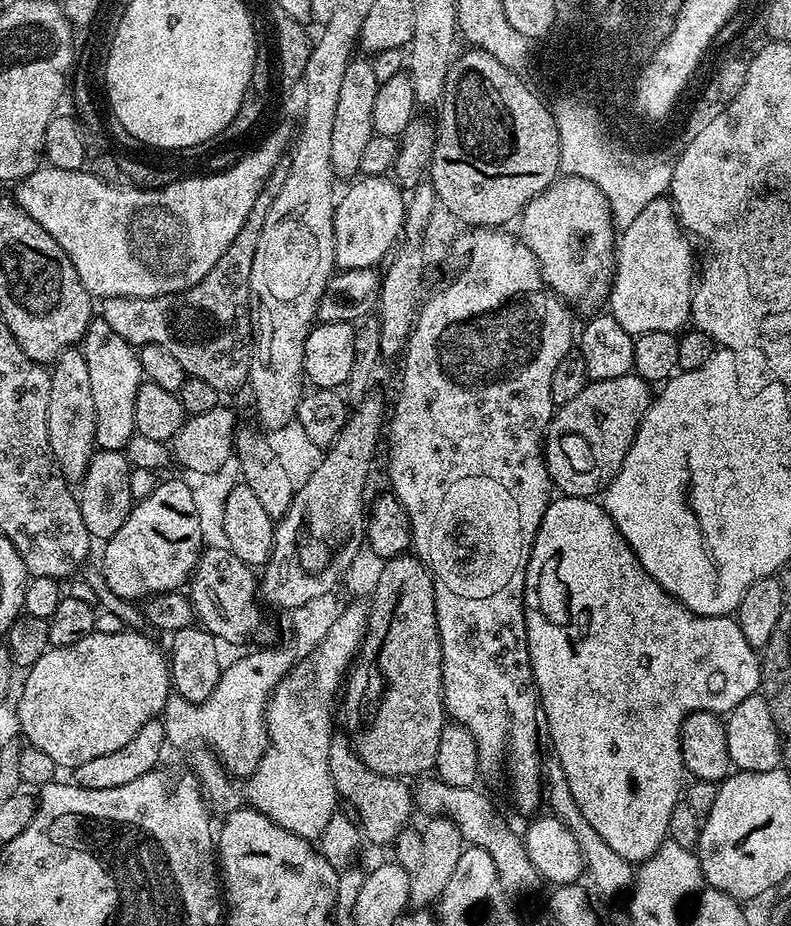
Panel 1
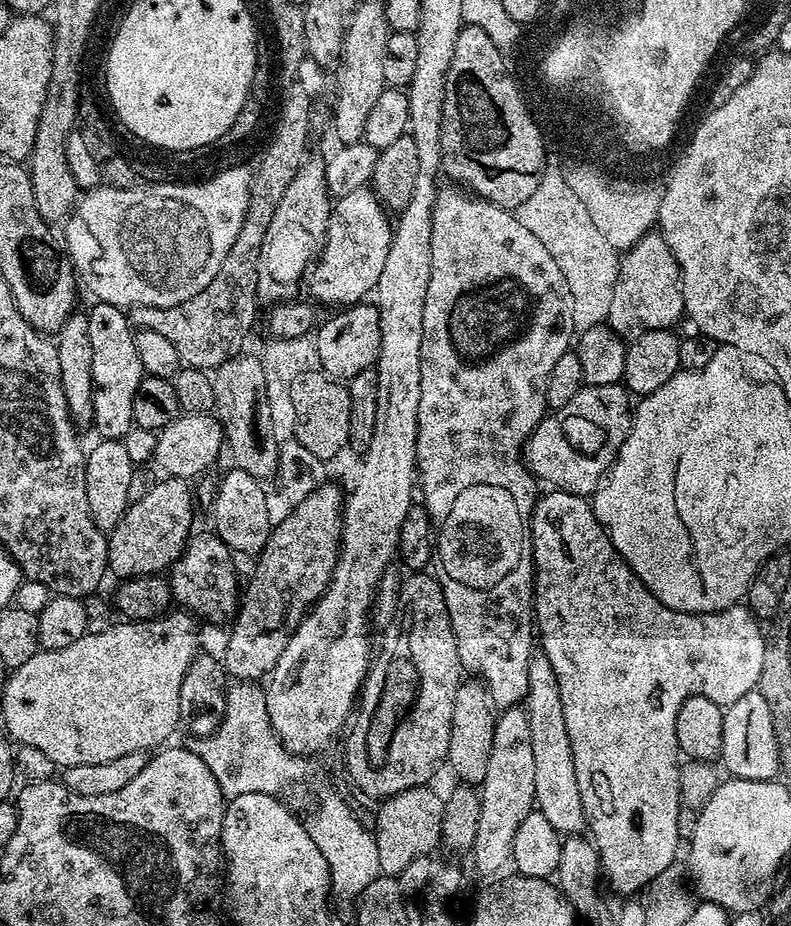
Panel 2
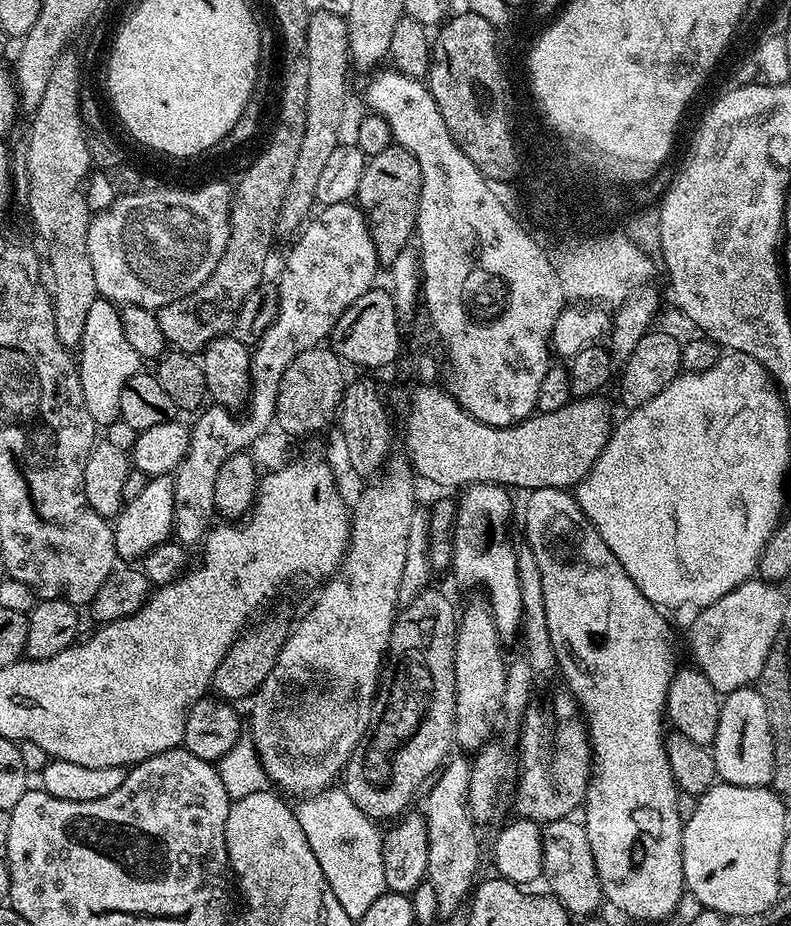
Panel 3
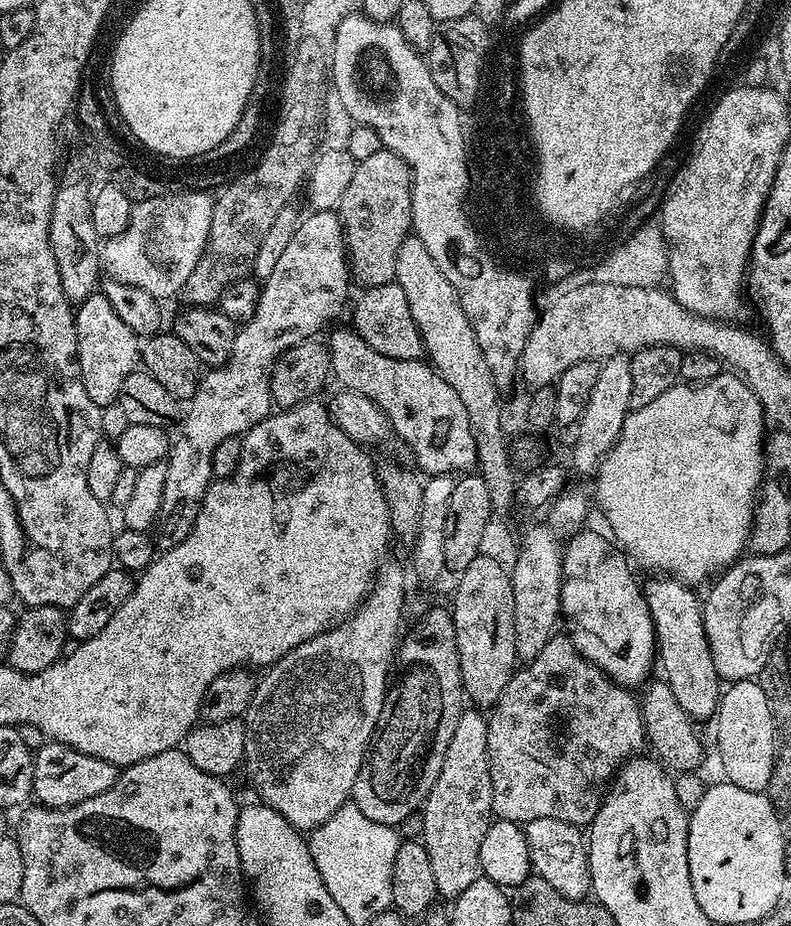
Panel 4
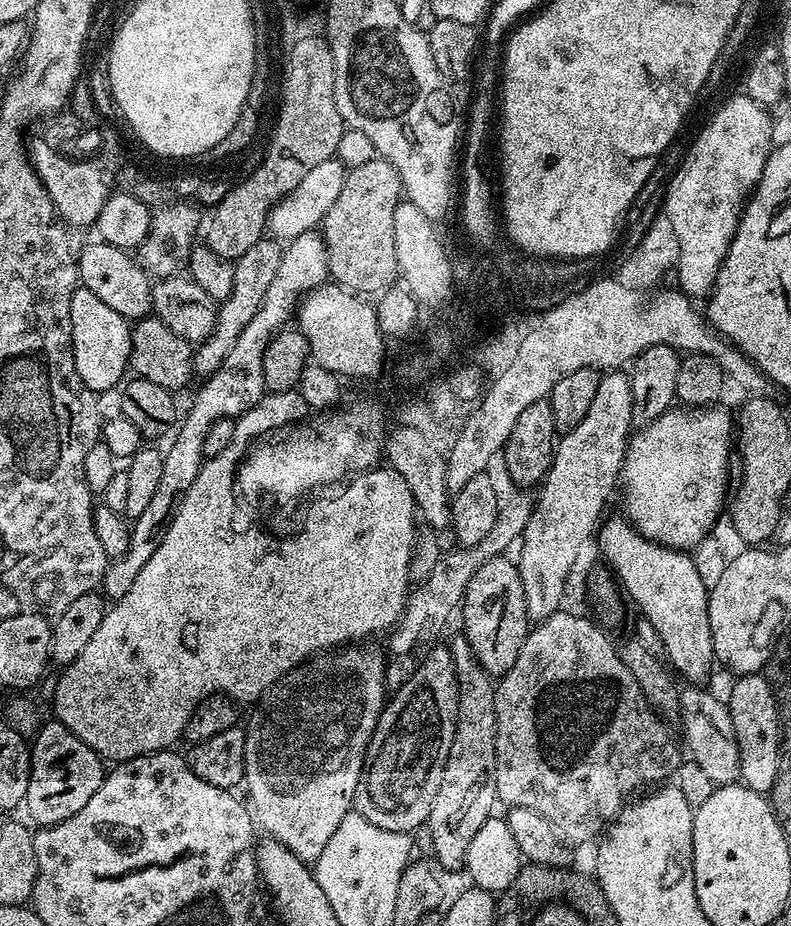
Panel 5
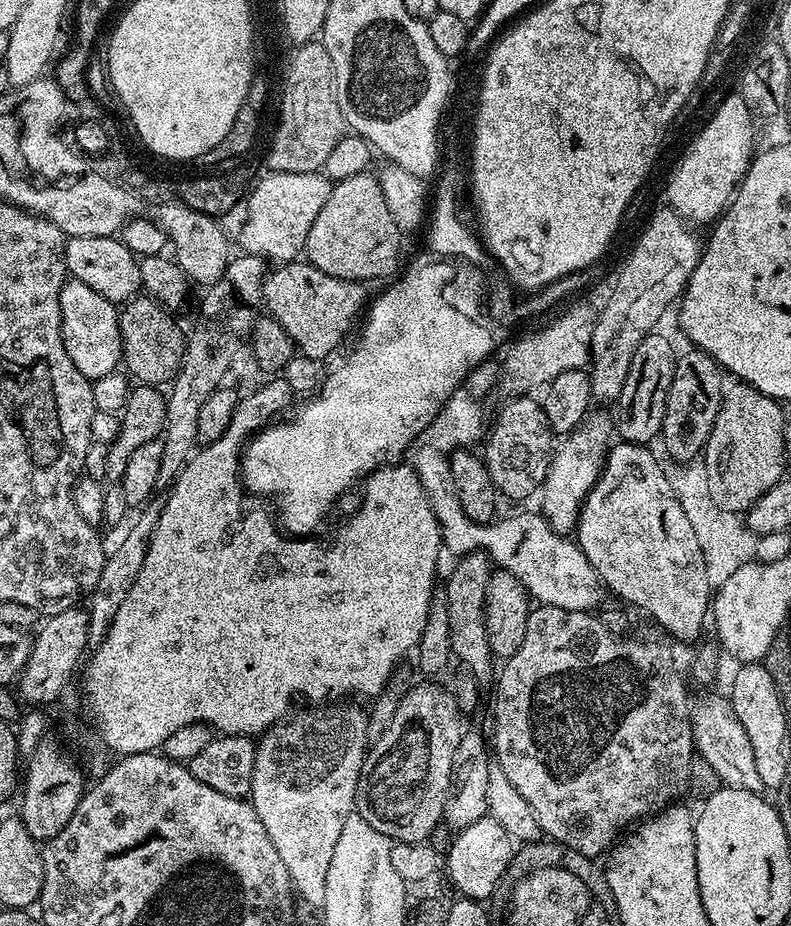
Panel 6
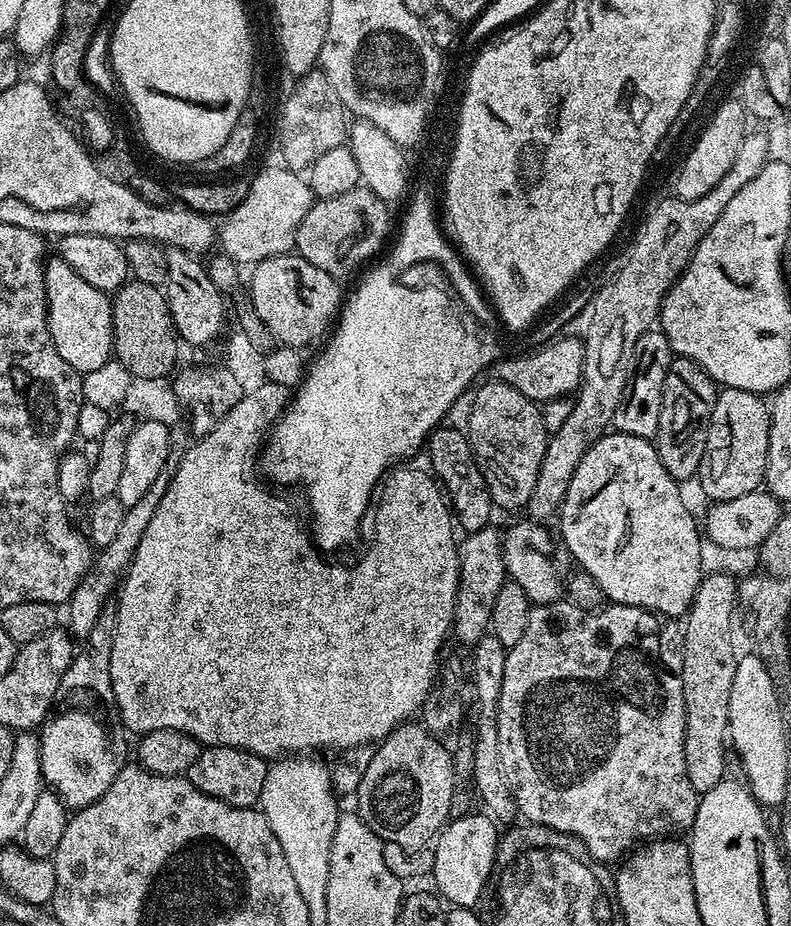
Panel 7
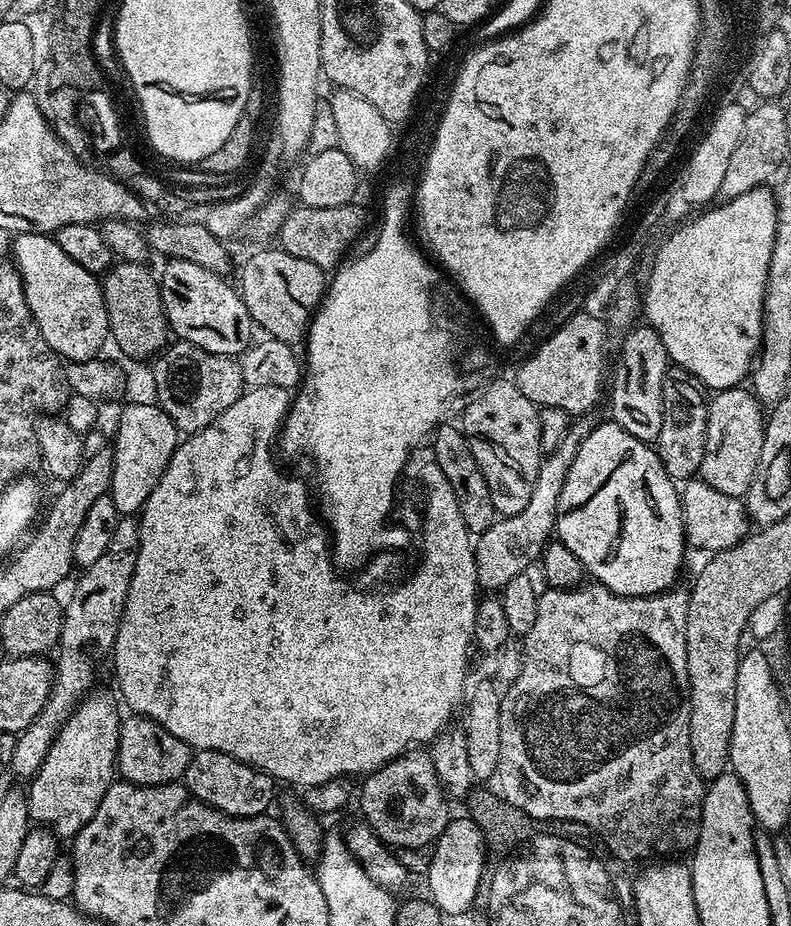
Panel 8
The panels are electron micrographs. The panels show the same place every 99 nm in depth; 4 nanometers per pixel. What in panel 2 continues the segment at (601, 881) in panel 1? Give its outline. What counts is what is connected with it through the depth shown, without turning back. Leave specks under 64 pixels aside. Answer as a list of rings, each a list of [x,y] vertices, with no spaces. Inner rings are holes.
[[[542,650],[533,651],[528,667],[528,694],[526,711],[530,724],[531,753],[534,754],[534,800],[535,811],[546,814],[546,819],[554,830],[561,834],[580,834],[587,829],[588,819],[582,806],[582,794],[578,790],[578,774],[574,774],[574,754],[570,734],[566,734],[566,717],[562,715],[562,696],[558,694],[558,680],[550,658]]]

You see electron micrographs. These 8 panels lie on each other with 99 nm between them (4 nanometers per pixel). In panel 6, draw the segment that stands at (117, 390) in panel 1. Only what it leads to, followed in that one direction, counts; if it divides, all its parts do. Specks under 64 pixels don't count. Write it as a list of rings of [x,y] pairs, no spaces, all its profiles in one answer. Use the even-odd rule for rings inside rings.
[[[65,279],[60,291],[62,306],[62,338],[70,362],[87,380],[97,380],[121,367],[120,314],[117,305],[111,304],[102,294],[90,290],[86,282]]]

